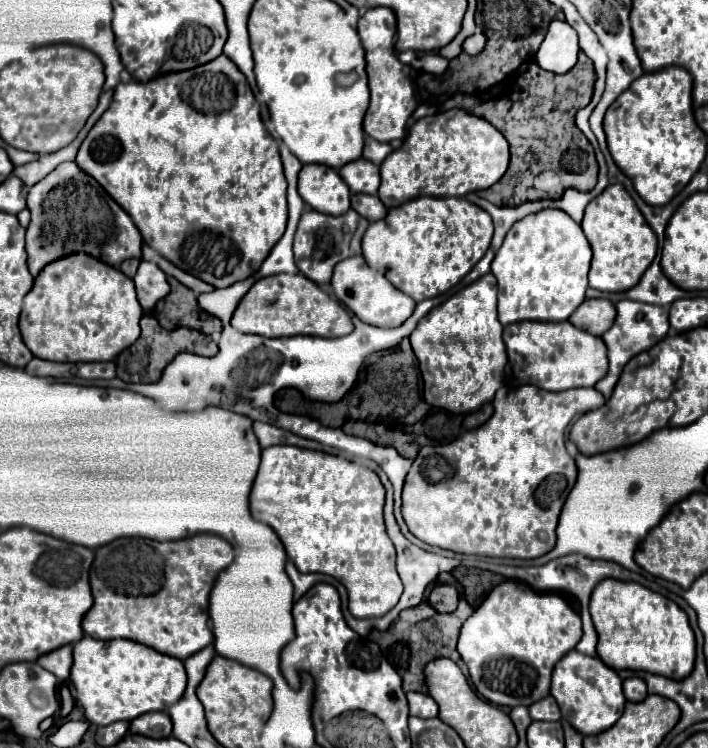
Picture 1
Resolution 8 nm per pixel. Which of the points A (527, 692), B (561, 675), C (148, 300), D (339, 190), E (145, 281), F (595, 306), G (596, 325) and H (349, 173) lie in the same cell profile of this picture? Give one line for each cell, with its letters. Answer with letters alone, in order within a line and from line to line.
A
B
C E
D
F G
H

